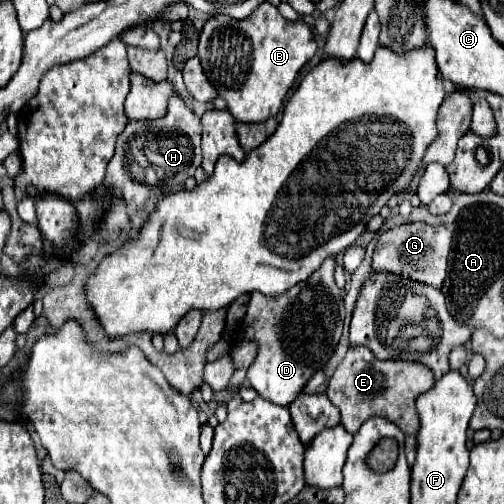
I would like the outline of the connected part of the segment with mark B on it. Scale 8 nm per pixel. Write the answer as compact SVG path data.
M264 1L250 17L242 21L236 21L232 17L222 17L222 15L208 19L200 33L198 57L208 81L212 81L212 87L226 101L226 109L232 113L232 117L238 123L264 123L266 119L274 117L280 111L286 93L296 81L298 71L316 55L316 49L318 45L314 33L302 19L288 21L280 15L278 7Z

